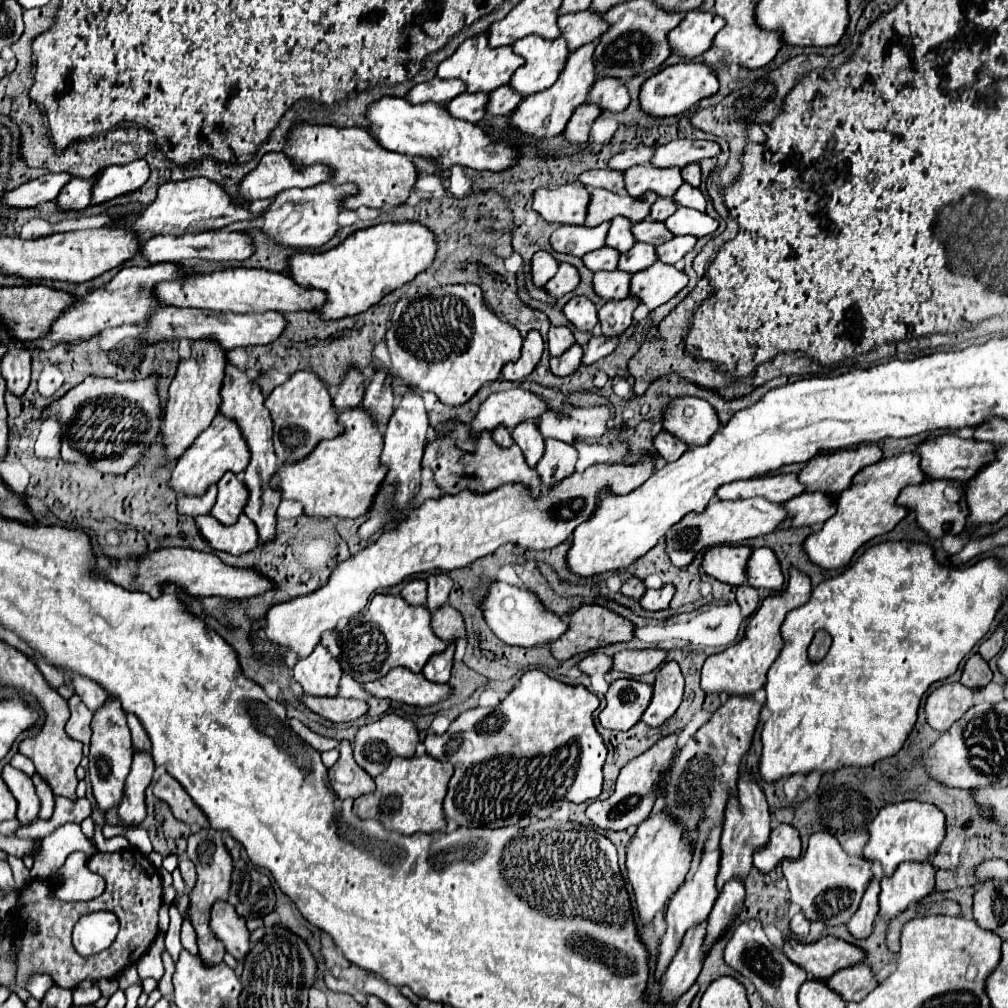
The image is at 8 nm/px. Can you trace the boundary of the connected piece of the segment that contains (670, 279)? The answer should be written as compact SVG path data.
M656 262L654 266L638 272L630 280L630 294L640 298L650 310L668 302L688 284L684 270L678 270L674 264Z

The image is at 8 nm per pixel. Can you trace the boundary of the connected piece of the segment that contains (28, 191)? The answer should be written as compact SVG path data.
M50 172L44 174L36 180L30 180L22 184L16 190L10 190L4 194L4 204L6 206L16 206L16 208L28 208L28 206L38 206L40 202L54 200L62 186L70 180L68 172Z

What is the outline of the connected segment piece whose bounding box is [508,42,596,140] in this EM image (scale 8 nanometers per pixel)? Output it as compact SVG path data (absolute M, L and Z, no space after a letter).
M590 42L590 44L582 46L582 48L578 48L576 52L572 52L572 54L568 56L568 60L566 60L566 66L564 66L564 70L560 72L558 80L556 80L550 88L546 88L546 90L534 94L534 96L528 96L528 98L524 98L524 100L518 104L518 108L508 116L510 126L518 128L522 134L532 136L532 138L536 138L536 140L556 138L558 134L562 134L562 130L564 130L564 126L566 126L566 122L568 122L568 118L570 118L570 114L572 114L580 104L586 102L586 94L588 94L590 86L592 86L594 80L596 80L596 78L594 78L592 52L594 52L594 42Z

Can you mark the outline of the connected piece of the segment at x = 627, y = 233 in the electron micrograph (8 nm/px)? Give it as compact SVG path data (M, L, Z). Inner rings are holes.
M618 216L612 220L612 226L608 230L608 238L606 238L606 246L616 248L618 252L626 252L634 246L636 238L632 234L632 222L624 216Z

